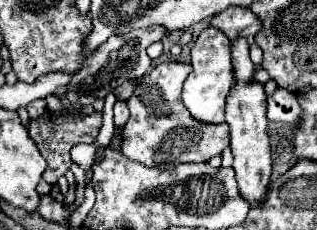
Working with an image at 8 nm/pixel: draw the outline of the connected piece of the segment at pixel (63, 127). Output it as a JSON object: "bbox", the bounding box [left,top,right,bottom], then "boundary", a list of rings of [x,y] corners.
{"bbox":[29,113,101,185],"boundary":[[[47,113],[43,119],[31,121],[29,135],[35,141],[35,145],[39,147],[43,159],[47,161],[47,169],[43,173],[43,179],[47,183],[55,185],[57,179],[61,175],[65,175],[69,165],[71,165],[71,161],[69,161],[71,147],[77,145],[77,143],[93,143],[95,135],[99,133],[99,129],[101,129],[101,113],[91,113],[91,115],[83,117],[83,119],[73,119],[71,113],[67,113],[65,117],[51,117],[51,113]]]}

